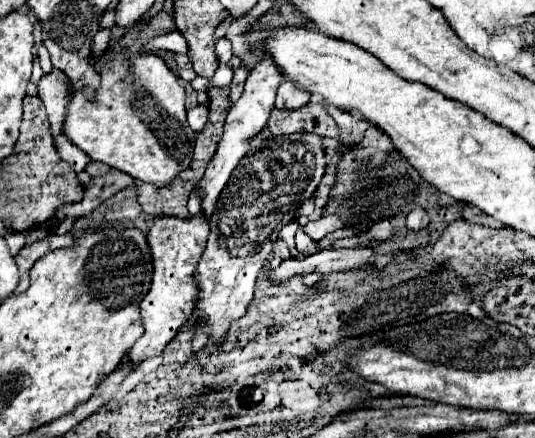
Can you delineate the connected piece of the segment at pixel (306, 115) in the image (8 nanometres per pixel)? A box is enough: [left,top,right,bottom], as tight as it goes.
[268,102,338,136]

